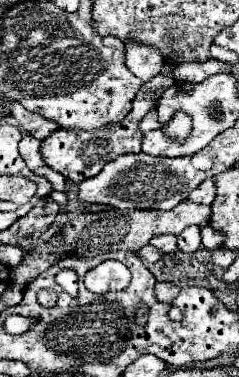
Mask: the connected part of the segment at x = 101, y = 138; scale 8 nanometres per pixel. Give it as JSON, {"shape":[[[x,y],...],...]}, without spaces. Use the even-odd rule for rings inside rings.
{"shape":[[[164,63],[162,73],[158,73],[154,79],[150,79],[140,89],[140,93],[138,93],[138,97],[134,101],[134,109],[126,115],[126,119],[120,125],[116,125],[116,127],[104,127],[104,129],[96,129],[96,131],[68,131],[68,129],[58,129],[48,139],[44,139],[44,143],[42,143],[42,159],[46,161],[46,165],[50,165],[50,169],[62,173],[70,183],[78,185],[80,181],[98,175],[98,171],[108,161],[112,161],[112,159],[116,159],[116,157],[120,157],[124,153],[138,153],[142,137],[144,137],[144,133],[138,129],[138,123],[158,103],[158,95],[154,91],[166,91],[174,83],[176,81],[172,77],[172,65]],[[146,95],[156,95],[156,99],[150,99]]]}

